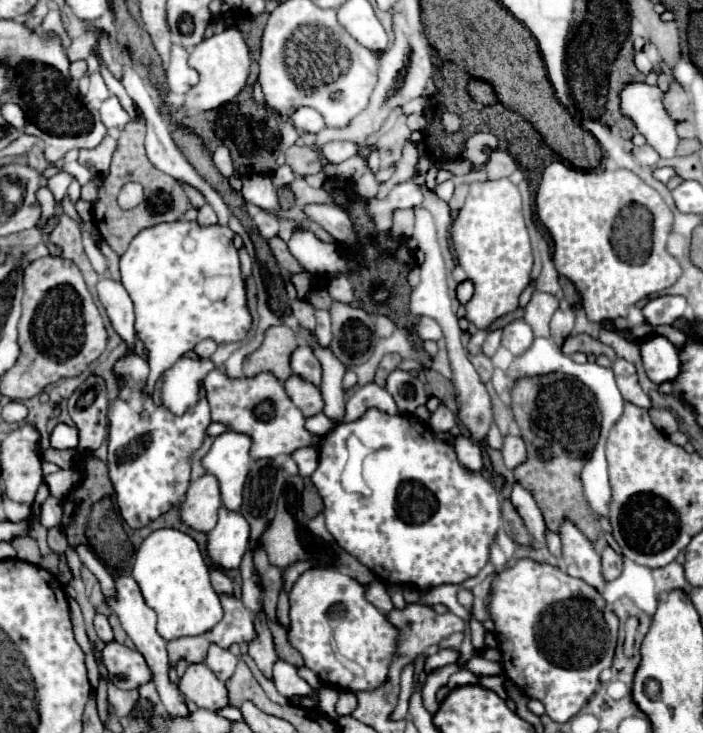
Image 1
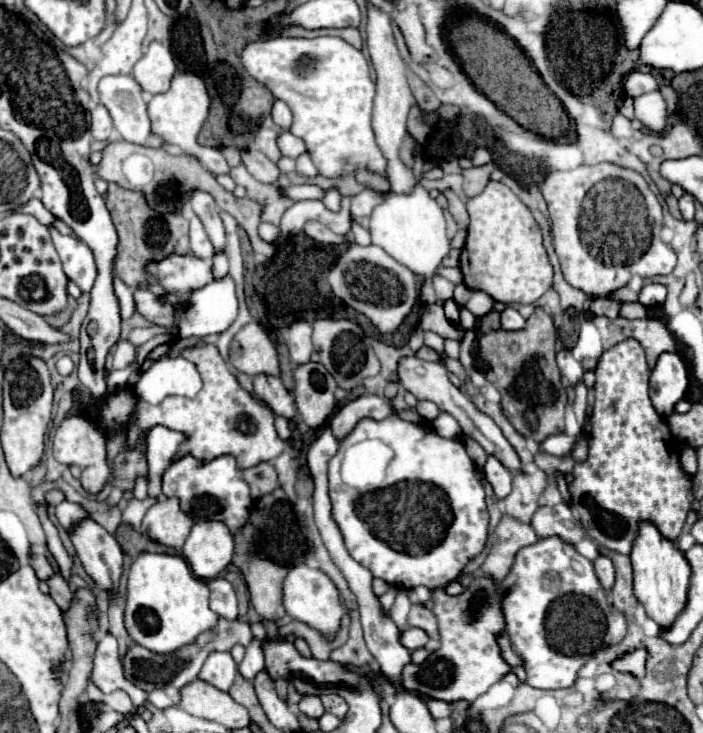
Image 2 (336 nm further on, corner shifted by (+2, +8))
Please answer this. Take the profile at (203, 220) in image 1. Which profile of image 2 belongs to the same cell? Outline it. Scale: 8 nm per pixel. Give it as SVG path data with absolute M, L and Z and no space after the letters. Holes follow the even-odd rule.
M196 215L190 219L190 249L202 259L210 259L214 255L214 245L210 243L206 229L202 227L202 221Z

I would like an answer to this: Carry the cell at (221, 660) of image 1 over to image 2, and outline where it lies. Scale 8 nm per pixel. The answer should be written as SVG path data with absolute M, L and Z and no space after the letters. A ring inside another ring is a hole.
M214 651L206 659L206 663L204 663L204 667L202 667L202 671L200 671L198 677L204 679L204 681L208 681L208 683L212 683L220 691L228 691L236 673L238 673L238 665L234 663L232 655L230 653Z

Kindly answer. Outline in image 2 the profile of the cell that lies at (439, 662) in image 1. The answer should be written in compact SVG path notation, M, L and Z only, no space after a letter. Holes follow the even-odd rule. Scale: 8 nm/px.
M412 627L412 629L408 629L406 633L402 633L400 639L402 639L402 645L404 645L404 647L408 647L408 649L420 649L420 647L426 645L428 635L426 635L426 631Z

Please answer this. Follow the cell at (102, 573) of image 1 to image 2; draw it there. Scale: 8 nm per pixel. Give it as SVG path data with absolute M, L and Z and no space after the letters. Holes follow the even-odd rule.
M62 501L62 503L56 507L56 517L58 517L58 523L66 529L66 533L72 533L74 525L82 523L84 519L90 519L90 513L88 513L80 503Z

